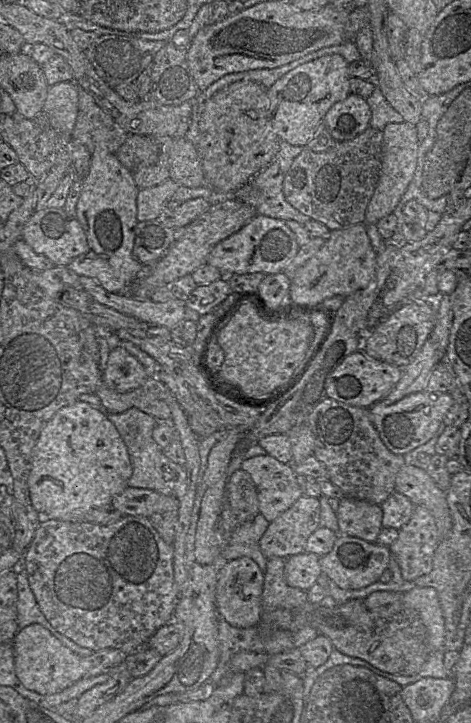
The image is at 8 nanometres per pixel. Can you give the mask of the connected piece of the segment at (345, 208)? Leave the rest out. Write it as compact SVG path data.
M368 127L354 139L337 142L325 152L314 152L305 146L284 176L283 193L286 200L302 214L327 226L330 231L366 224L366 210L379 179L382 144L383 130Z

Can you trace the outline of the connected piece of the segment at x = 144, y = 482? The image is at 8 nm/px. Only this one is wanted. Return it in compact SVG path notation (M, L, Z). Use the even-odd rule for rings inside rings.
M95 393L82 394L79 396L79 400L88 402L103 412L117 428L127 446L133 468L132 475L128 480L129 486L154 490L167 496L176 497L179 500L185 495L187 491L187 473L184 466L166 457L162 452L162 448L153 438L153 428L157 423L157 419L136 407L132 407L121 413L106 412ZM164 465L169 466L173 471L173 478L168 482L163 479L162 468Z

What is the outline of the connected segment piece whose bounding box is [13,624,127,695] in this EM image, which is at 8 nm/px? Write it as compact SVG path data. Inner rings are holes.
M30 624L21 629L13 641L13 650L17 678L25 688L42 695L57 693L82 678L105 674L122 663L127 656L114 648L105 648L89 656L80 656L64 646L40 624Z

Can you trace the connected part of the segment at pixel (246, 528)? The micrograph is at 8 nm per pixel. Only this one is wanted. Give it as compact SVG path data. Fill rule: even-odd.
M259 513L251 522L237 527L229 535L225 535L221 555L224 561L230 561L241 557L252 558L264 573L267 566L267 558L260 548L260 539L267 530L270 522Z

